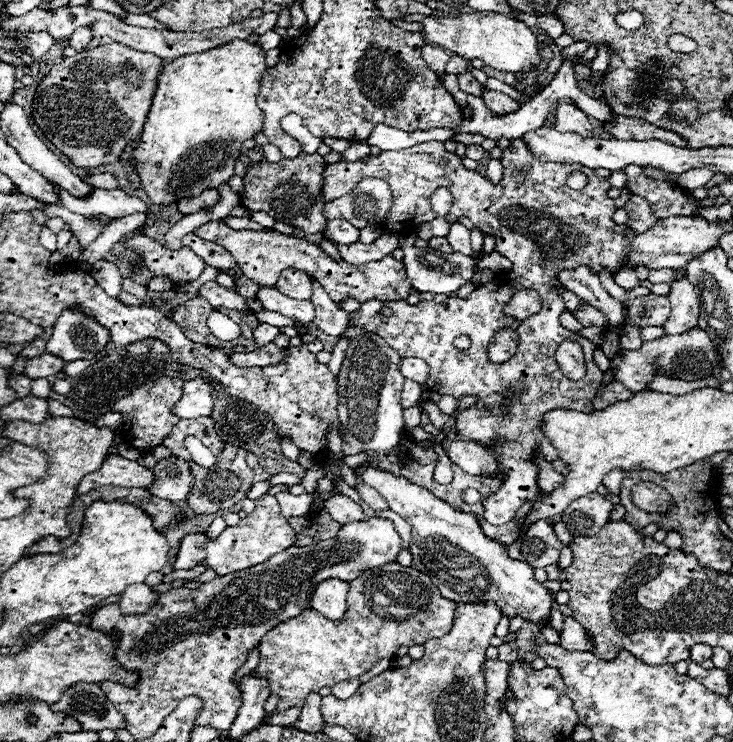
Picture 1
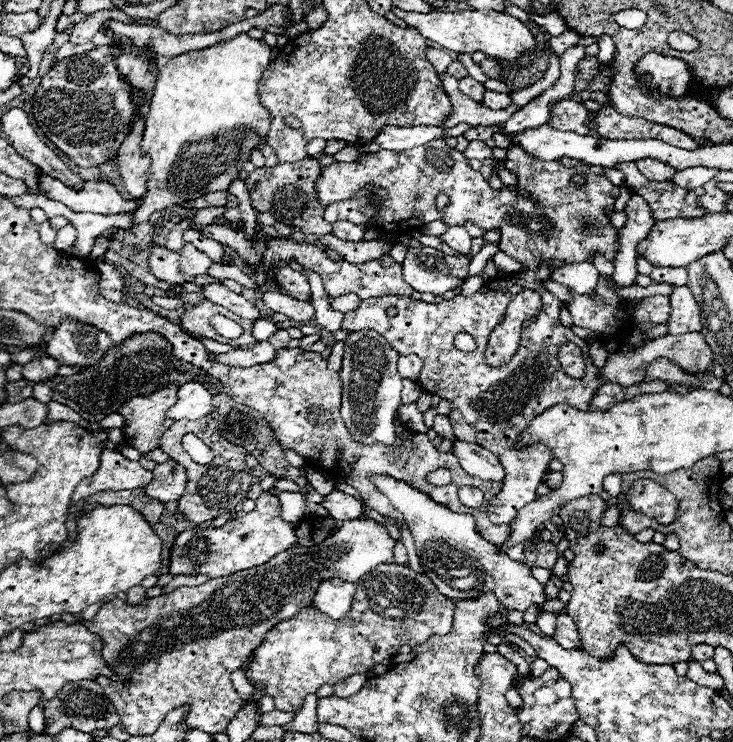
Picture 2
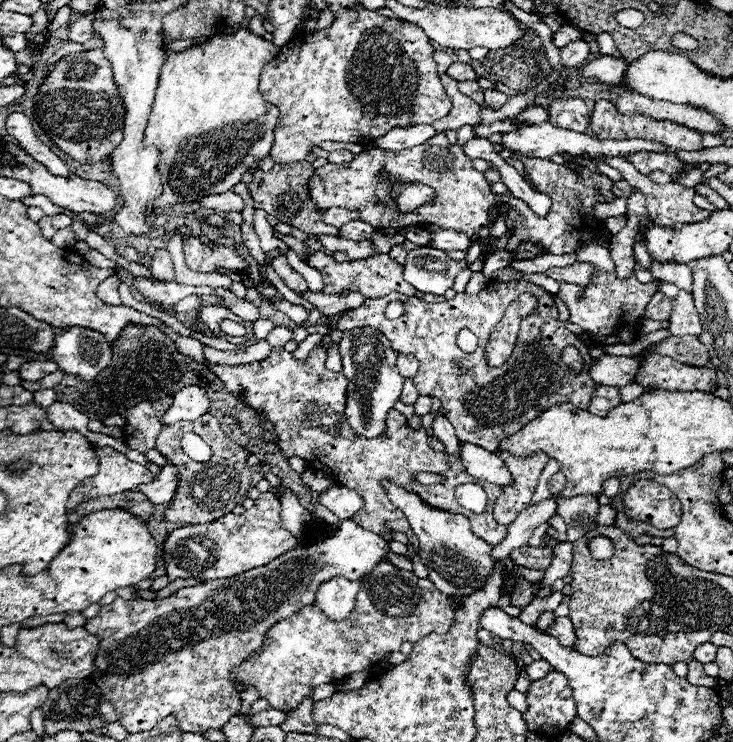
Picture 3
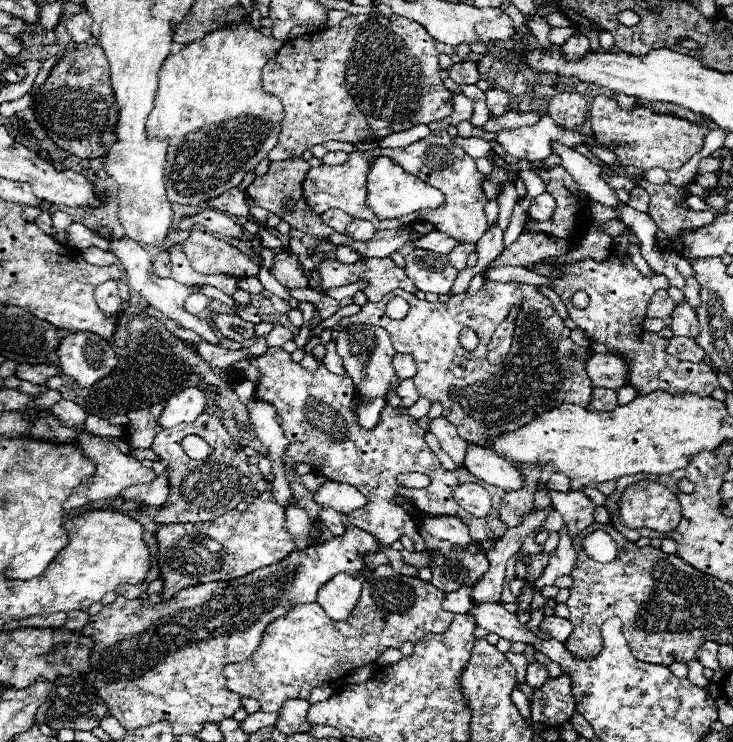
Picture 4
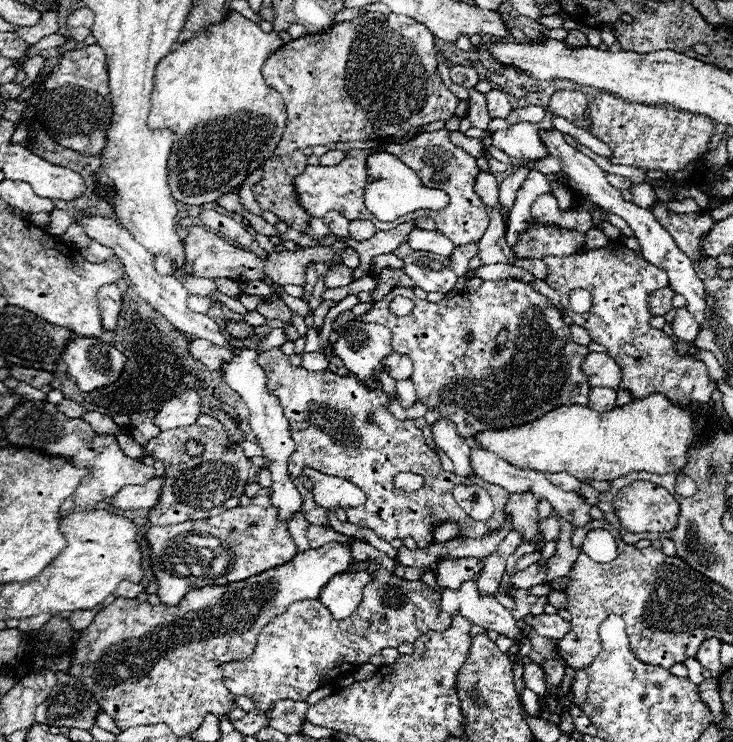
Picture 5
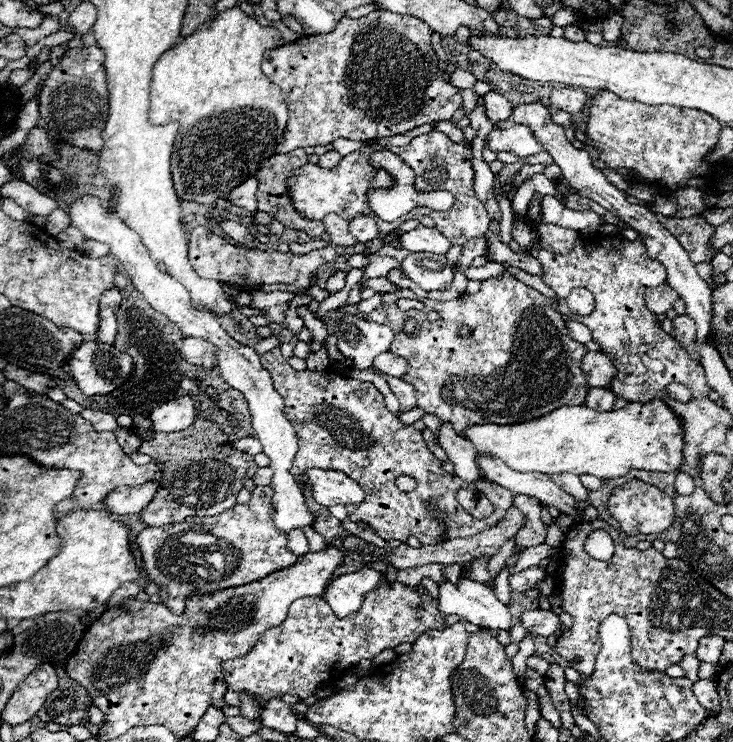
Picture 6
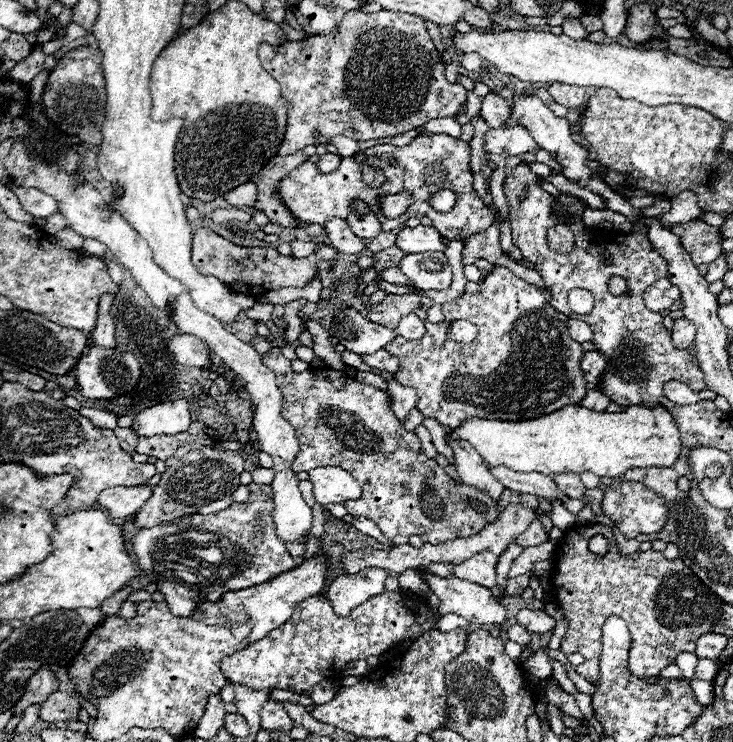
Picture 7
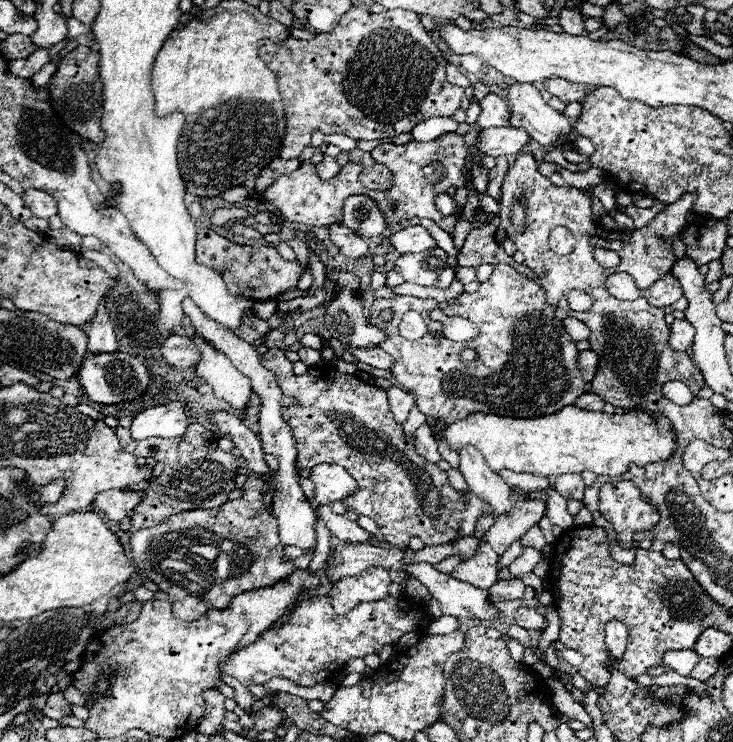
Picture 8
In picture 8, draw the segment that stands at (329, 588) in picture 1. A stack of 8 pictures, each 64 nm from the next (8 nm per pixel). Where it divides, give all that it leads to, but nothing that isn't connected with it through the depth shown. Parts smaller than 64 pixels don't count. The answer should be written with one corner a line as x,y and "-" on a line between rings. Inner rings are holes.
368,568
356,578
342,578
330,590
330,600
336,614
348,614
360,602
382,600
388,594
390,572
384,568

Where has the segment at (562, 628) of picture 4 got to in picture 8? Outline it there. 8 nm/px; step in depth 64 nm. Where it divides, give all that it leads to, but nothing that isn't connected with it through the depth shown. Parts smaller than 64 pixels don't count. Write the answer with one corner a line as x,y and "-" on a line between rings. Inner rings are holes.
518,608
516,624
526,630
546,630
548,628
548,620
542,614
538,614
534,608

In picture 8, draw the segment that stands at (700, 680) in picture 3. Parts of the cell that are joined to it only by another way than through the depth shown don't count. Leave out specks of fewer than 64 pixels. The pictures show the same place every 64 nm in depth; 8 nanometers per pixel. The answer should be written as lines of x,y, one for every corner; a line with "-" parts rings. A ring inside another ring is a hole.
672,650
664,654
664,666
670,666
680,676
690,676
692,668
700,662
700,656
694,650

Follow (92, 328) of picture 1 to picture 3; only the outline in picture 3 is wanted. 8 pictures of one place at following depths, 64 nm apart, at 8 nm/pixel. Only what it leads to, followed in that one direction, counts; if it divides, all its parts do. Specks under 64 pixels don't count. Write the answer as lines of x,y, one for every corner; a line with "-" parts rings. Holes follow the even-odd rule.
70,326
54,336
52,358
60,370
82,380
92,380
110,364
110,342
96,330

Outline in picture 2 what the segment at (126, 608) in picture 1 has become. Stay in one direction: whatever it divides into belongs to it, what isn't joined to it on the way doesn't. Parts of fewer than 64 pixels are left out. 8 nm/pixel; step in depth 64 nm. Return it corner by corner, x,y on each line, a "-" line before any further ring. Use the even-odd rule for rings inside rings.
132,586
132,590
126,590
126,602
130,606
140,606
144,604
144,600
148,600
144,586

